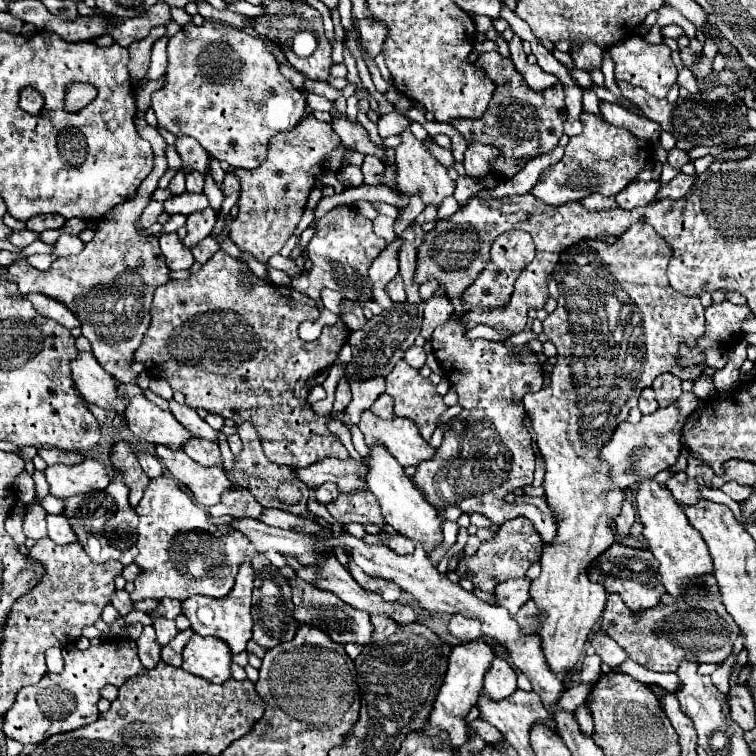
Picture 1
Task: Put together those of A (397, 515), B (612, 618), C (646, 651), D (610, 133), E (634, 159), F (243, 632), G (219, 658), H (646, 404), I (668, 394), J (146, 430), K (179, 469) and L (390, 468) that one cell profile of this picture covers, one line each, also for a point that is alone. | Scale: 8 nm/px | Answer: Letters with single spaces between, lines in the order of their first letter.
A L
B C
D E
F
G
H
I
J
K

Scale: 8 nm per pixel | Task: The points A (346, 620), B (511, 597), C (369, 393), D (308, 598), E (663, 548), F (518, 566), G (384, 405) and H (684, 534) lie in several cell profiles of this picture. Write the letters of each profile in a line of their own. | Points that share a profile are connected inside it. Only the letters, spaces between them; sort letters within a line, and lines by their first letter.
A D
B
C
E H
F
G

